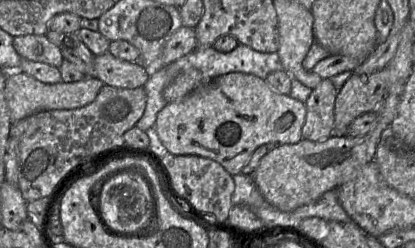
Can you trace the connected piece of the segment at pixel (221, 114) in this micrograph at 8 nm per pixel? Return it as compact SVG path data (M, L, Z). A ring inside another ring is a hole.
M231 72L208 81L176 102L167 103L157 114L154 129L169 153L212 159L234 176L242 172L259 146L267 143L296 144L302 140L305 116L305 103L278 93L266 83L265 79L252 74Z

